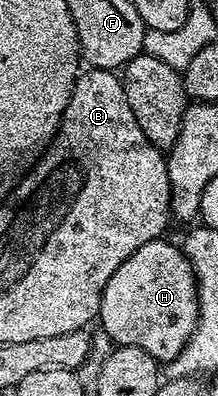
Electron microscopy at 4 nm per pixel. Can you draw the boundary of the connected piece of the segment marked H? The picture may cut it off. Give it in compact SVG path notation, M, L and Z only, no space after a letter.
M162 237L155 241L147 241L107 281L101 298L101 314L99 316L100 330L109 336L114 344L122 347L134 347L143 349L143 353L151 353L158 364L167 365L187 345L190 337L197 328L197 316L199 314L199 288L197 285L197 272L193 270L193 264L185 256L184 250L173 243L168 243L168 238Z

